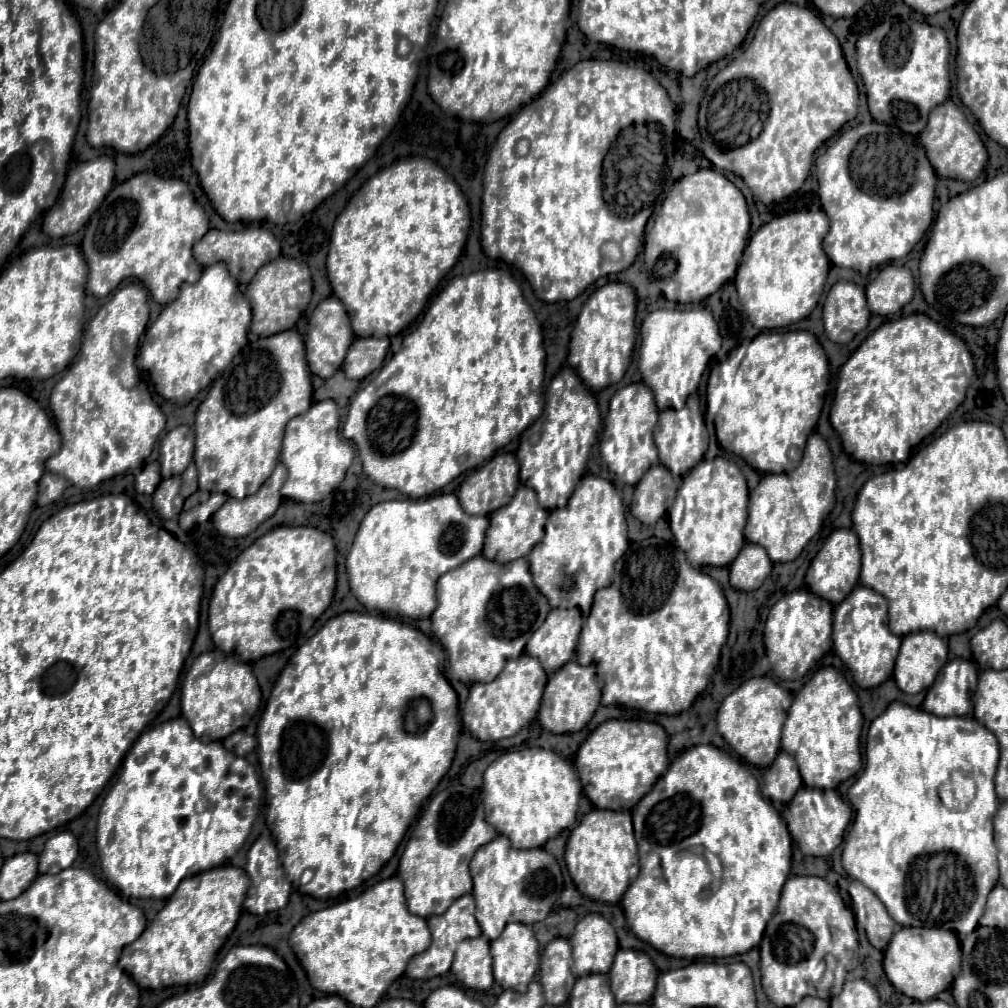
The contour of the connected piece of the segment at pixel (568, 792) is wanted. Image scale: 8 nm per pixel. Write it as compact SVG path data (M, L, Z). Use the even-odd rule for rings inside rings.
M524 746L521 750L506 751L487 770L483 776L481 800L485 806L485 818L495 830L511 840L515 848L541 848L547 840L555 838L563 830L575 824L577 808L581 798L581 782L575 766L553 750Z

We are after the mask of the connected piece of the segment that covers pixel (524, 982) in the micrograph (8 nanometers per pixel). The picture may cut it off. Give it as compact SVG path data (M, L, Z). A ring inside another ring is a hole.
M511 922L503 934L491 942L493 976L503 988L527 992L529 982L539 970L539 942L531 926Z

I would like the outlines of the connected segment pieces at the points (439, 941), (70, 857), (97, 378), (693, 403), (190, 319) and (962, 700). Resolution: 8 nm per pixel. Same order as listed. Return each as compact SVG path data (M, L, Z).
M465 894L465 896L457 898L449 906L449 910L445 914L431 916L427 920L427 924L429 924L433 942L431 942L431 946L425 952L421 952L415 958L411 958L411 962L407 966L407 976L411 976L411 978L433 978L433 976L445 974L451 968L457 944L467 940L467 938L477 938L481 934L481 928L479 928L477 920L475 920L475 900L473 900L471 894Z
M59 832L47 840L39 856L39 874L59 874L77 858L79 844L71 832Z
M129 284L121 290L117 290L111 300L97 312L97 316L89 322L89 328L85 330L83 344L77 356L77 362L73 362L67 370L67 374L53 386L51 392L51 412L56 420L58 430L61 430L63 444L61 450L51 456L45 464L47 472L63 474L71 484L79 488L93 488L103 480L109 480L129 468L140 467L147 456L153 450L153 444L161 430L165 428L165 416L159 410L159 406L153 402L147 386L139 382L135 388L127 390L119 384L119 376L115 368L119 366L119 356L113 352L113 334L123 332L123 340L127 346L137 346L141 334L145 332L149 322L149 306L147 306L147 292L141 288L141 284Z
M696 394L690 395L685 406L680 410L669 408L660 411L657 428L655 428L655 444L659 448L661 464L669 468L675 482L681 482L683 476L703 459L708 443L704 415Z
M217 262L207 266L195 284L181 284L179 296L161 310L159 318L145 332L135 364L151 378L159 396L173 404L187 404L207 388L247 344L249 322L251 306L247 306L227 264Z
M968 660L947 662L929 688L923 710L935 716L965 716L971 712L971 693L978 683L978 669Z

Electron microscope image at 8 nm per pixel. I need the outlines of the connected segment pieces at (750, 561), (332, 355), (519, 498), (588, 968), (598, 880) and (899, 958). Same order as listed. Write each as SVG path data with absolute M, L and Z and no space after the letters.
M745 544L739 556L729 566L731 570L731 586L737 590L757 590L763 580L769 576L773 562L767 558L763 546Z
M329 296L313 310L313 316L309 320L309 334L305 340L305 348L307 348L307 362L311 372L321 378L331 378L341 368L351 342L353 342L353 330L347 310L339 302L339 298Z
M519 486L515 496L511 498L511 502L507 506L495 510L489 516L491 524L489 524L485 546L483 546L483 556L487 560L495 560L499 564L513 562L517 558L525 558L533 550L533 546L543 538L545 522L535 520L537 510L539 510L539 502L535 498L535 492L531 488L527 488L527 486Z
M587 914L569 936L577 976L605 974L619 950L615 928L601 914Z
M597 808L585 814L579 826L571 830L565 850L565 862L577 890L583 896L607 904L617 904L639 874L639 852L633 836L631 814Z
M941 926L903 927L893 934L885 950L883 968L889 982L905 996L915 1000L935 998L939 992L949 990L953 980L961 972L961 948L957 934Z

